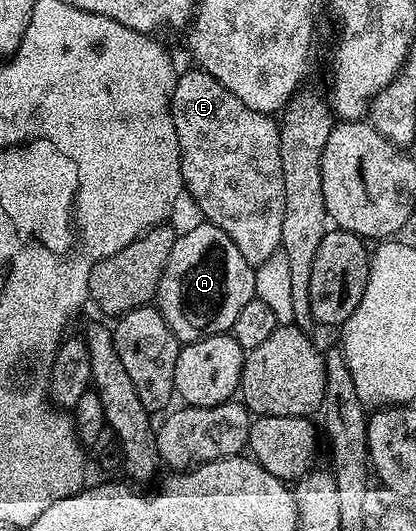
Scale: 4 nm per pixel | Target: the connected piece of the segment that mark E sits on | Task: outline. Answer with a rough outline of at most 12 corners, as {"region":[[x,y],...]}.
{"region":[[198,68],[176,77],[179,171],[258,267],[285,220],[279,127]]}

